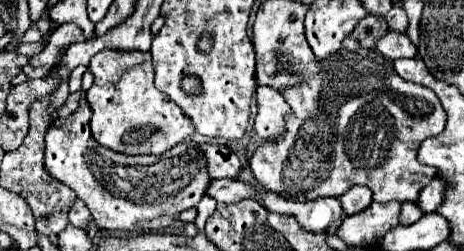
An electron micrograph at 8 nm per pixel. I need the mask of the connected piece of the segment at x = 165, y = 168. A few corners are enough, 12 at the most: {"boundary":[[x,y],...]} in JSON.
{"boundary":[[57,119],[45,167],[101,229],[163,231],[211,179],[193,143],[157,157]]}

